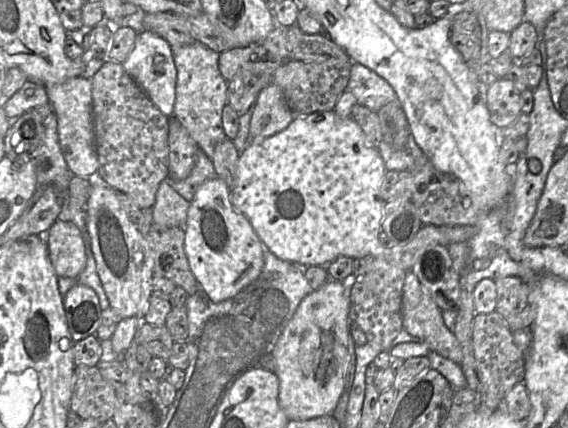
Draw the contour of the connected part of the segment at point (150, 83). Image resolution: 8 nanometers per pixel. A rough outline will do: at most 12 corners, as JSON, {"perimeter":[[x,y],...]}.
{"perimeter":[[146,29],[122,64],[164,115],[174,115],[172,48]]}

